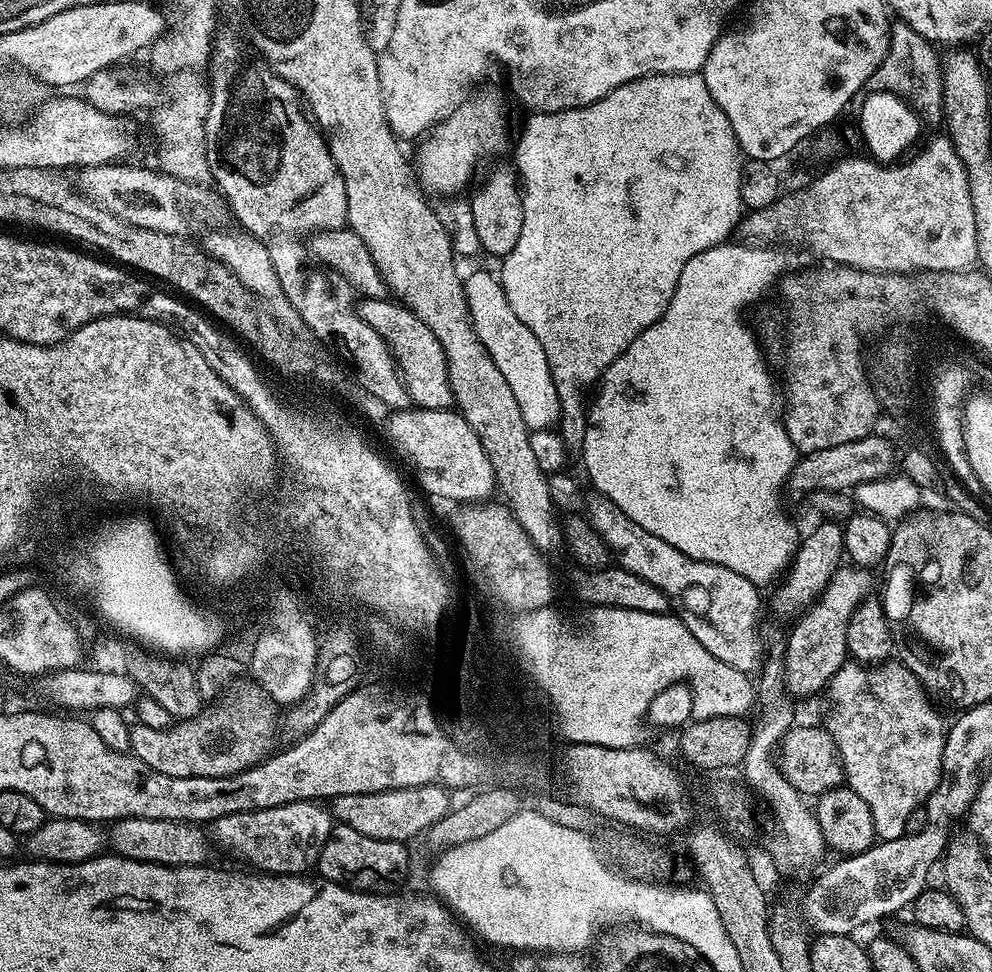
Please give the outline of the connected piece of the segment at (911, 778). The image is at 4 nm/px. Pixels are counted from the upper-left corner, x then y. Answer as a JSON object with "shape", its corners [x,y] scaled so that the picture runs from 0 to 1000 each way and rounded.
{"shape":[[[853,681],[847,686],[845,693],[841,693],[841,698],[835,703],[833,709],[836,724],[833,748],[841,759],[841,767],[847,777],[847,785],[851,788],[851,801],[854,810],[859,811],[861,817],[866,817],[873,824],[873,829],[877,829],[877,838],[881,841],[881,854],[887,864],[906,864],[908,860],[912,859],[913,842],[917,842],[917,837],[921,837],[923,831],[933,826],[935,818],[944,812],[948,799],[952,797],[950,792],[950,772],[952,771],[952,758],[954,756],[954,741],[952,745],[947,730],[940,725],[941,717],[935,709],[931,707],[931,703],[915,688],[914,682],[899,682],[888,681],[882,685],[872,685],[867,681]]]}

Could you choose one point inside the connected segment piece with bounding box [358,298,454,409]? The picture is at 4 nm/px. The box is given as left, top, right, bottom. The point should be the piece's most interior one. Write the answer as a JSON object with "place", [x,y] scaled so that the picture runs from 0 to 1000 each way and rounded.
{"place":[422,366]}

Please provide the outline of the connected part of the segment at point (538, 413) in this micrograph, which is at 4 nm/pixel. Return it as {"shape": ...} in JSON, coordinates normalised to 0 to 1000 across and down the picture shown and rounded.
{"shape":[[[476,280],[473,284],[471,281],[467,285],[467,290],[468,301],[472,307],[472,322],[480,343],[502,379],[506,381],[506,387],[514,394],[515,401],[522,412],[523,421],[526,422],[527,432],[535,443],[549,443],[557,439],[564,433],[565,415],[557,390],[554,389],[554,377],[550,372],[550,360],[546,360],[546,352],[542,352],[542,348],[538,348],[538,344],[534,344],[534,338],[524,330],[522,323],[514,319],[514,311],[510,311],[508,296],[497,281],[496,284],[492,280]]]}

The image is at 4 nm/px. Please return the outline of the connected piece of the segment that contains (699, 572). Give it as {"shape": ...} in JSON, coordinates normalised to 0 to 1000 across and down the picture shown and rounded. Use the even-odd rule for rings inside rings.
{"shape":[[[598,508],[597,511],[595,509],[592,511],[591,534],[607,553],[607,558],[613,563],[616,575],[624,583],[635,586],[635,591],[643,591],[643,595],[655,599],[655,603],[663,603],[663,607],[667,607],[667,611],[671,611],[680,624],[682,621],[686,626],[683,633],[696,648],[696,652],[700,652],[700,656],[704,656],[704,660],[708,660],[708,665],[712,665],[712,669],[716,669],[716,673],[720,673],[724,681],[732,681],[732,685],[740,685],[740,689],[755,693],[761,692],[767,686],[766,650],[762,647],[766,642],[767,606],[763,602],[748,595],[748,591],[740,591],[740,586],[732,582],[724,582],[720,578],[708,578],[696,574],[696,570],[688,570],[688,566],[675,562],[675,558],[667,558],[663,549],[655,549],[655,545],[647,545],[647,541],[639,537],[639,533],[632,531],[621,517],[610,510]]]}

